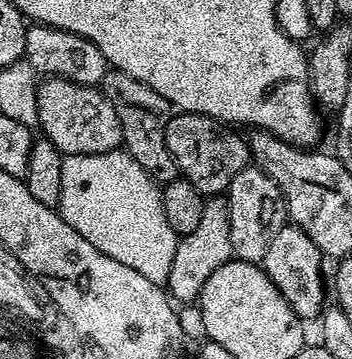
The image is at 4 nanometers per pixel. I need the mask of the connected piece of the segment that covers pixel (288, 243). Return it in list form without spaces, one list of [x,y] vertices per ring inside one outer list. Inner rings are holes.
[[[290,222],[284,224],[281,230],[277,230],[273,242],[269,242],[269,250],[265,250],[265,258],[261,261],[263,273],[273,282],[273,286],[277,286],[277,290],[281,290],[281,298],[289,302],[289,306],[300,321],[314,321],[325,307],[323,263],[325,257],[313,242],[313,238],[309,238],[305,230]]]

